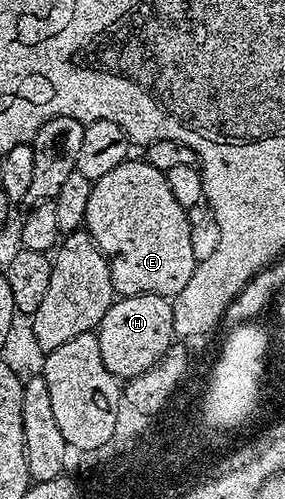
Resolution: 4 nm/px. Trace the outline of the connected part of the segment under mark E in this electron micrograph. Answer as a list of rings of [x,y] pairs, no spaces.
[[[127,158],[126,162],[116,165],[112,173],[93,180],[92,193],[88,197],[88,213],[84,230],[96,241],[110,266],[110,276],[115,292],[127,295],[164,295],[177,297],[180,289],[188,285],[196,266],[194,259],[194,235],[190,232],[188,211],[172,197],[168,187],[166,172],[156,169],[141,158]]]

